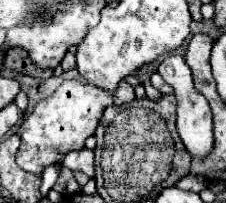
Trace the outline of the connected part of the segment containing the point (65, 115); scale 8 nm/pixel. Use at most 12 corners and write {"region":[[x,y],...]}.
{"region":[[64,81],[24,119],[16,163],[42,177],[84,141],[108,105],[132,101]]}

